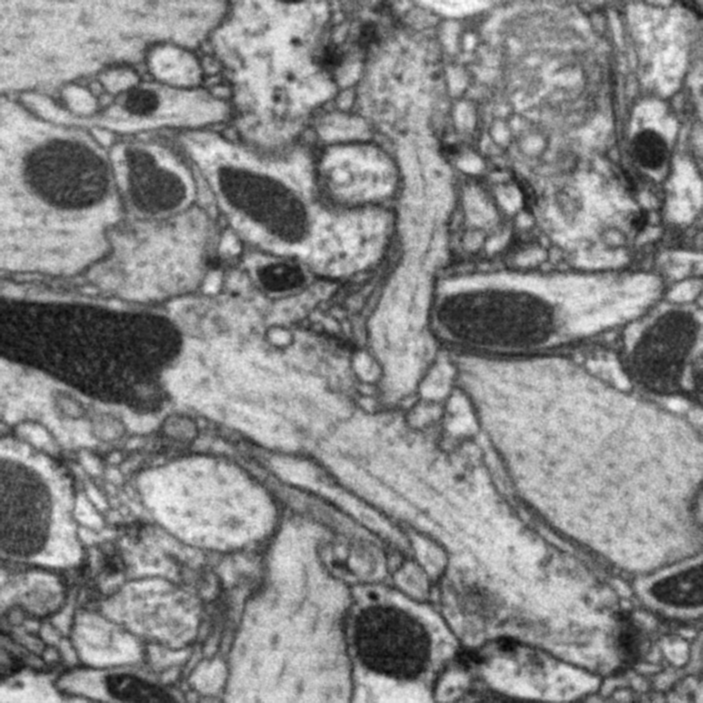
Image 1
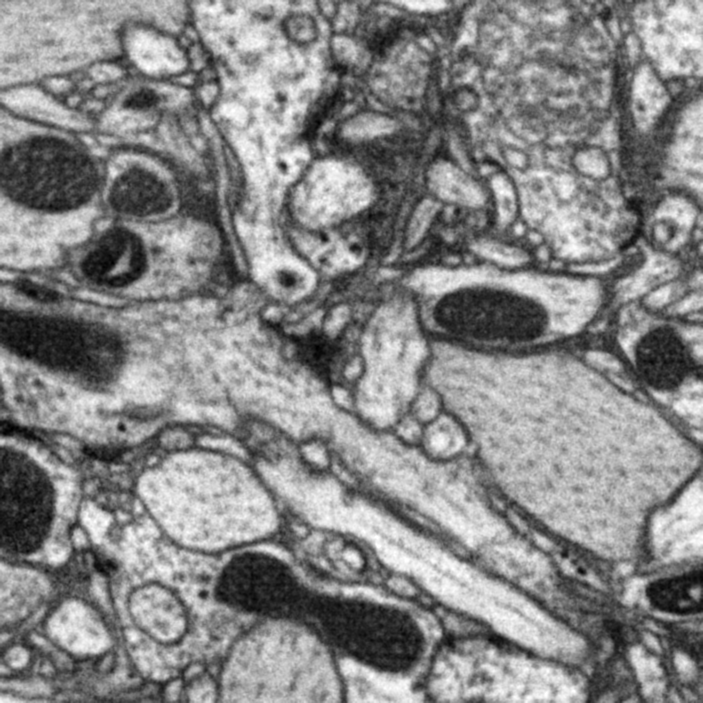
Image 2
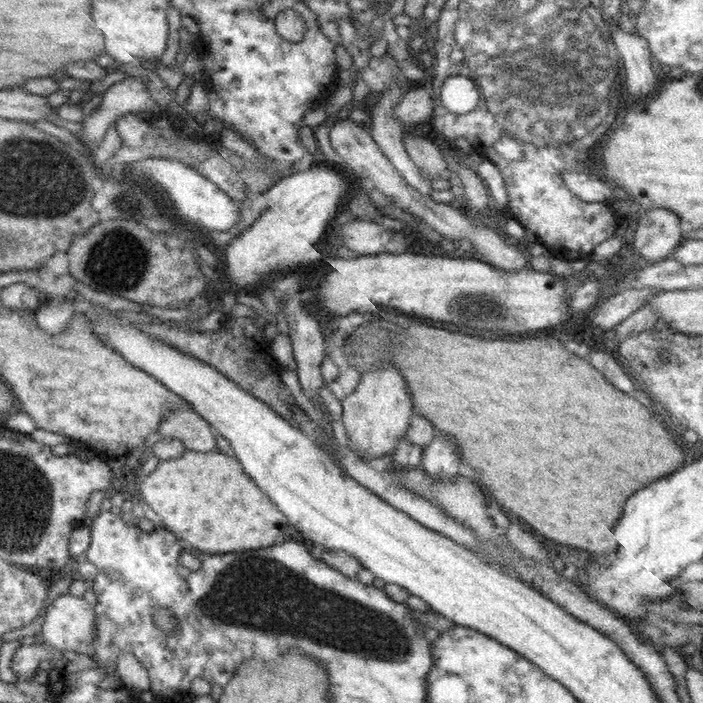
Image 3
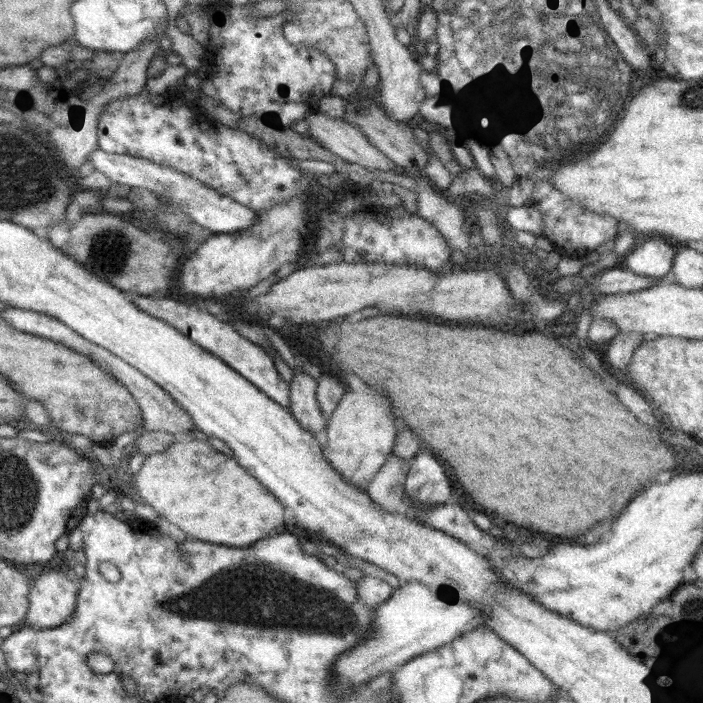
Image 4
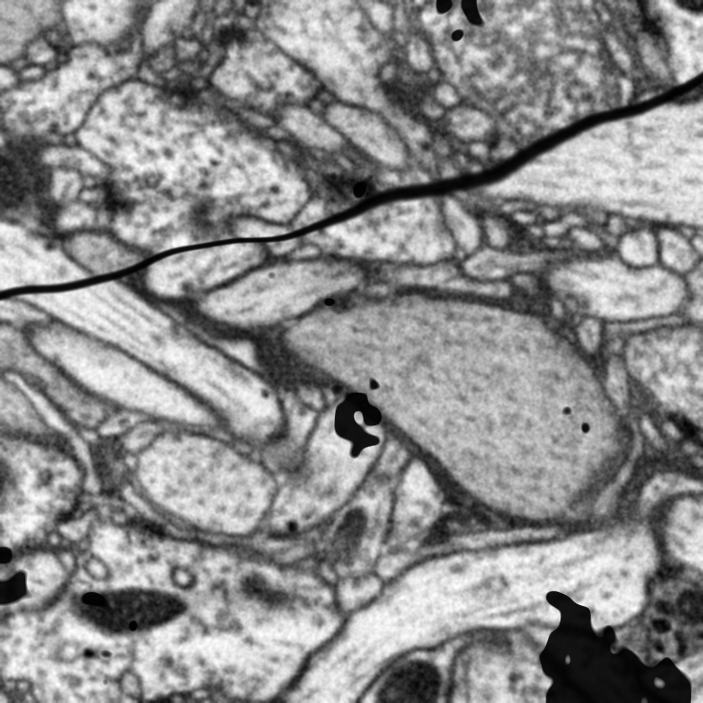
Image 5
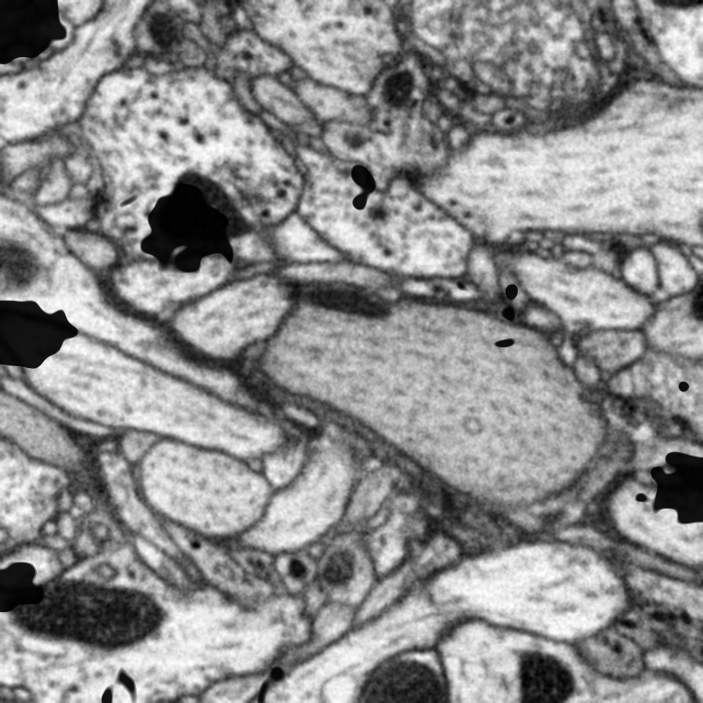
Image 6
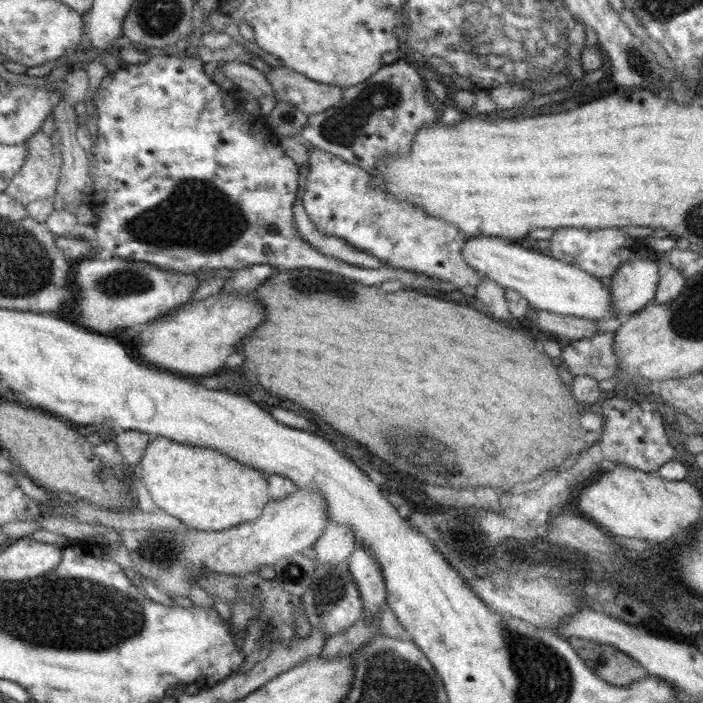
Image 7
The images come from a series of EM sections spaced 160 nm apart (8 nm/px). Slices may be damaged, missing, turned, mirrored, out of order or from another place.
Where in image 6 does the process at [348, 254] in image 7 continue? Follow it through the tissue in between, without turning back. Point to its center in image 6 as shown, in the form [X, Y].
[293, 241]

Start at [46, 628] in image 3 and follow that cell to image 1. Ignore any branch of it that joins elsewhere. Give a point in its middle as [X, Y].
[99, 644]

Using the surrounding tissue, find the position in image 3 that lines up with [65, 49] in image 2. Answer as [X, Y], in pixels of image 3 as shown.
[70, 54]

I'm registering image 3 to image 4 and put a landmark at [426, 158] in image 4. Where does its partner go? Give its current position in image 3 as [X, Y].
[421, 153]

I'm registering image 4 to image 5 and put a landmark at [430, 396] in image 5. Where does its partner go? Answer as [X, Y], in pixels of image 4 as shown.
[433, 403]

